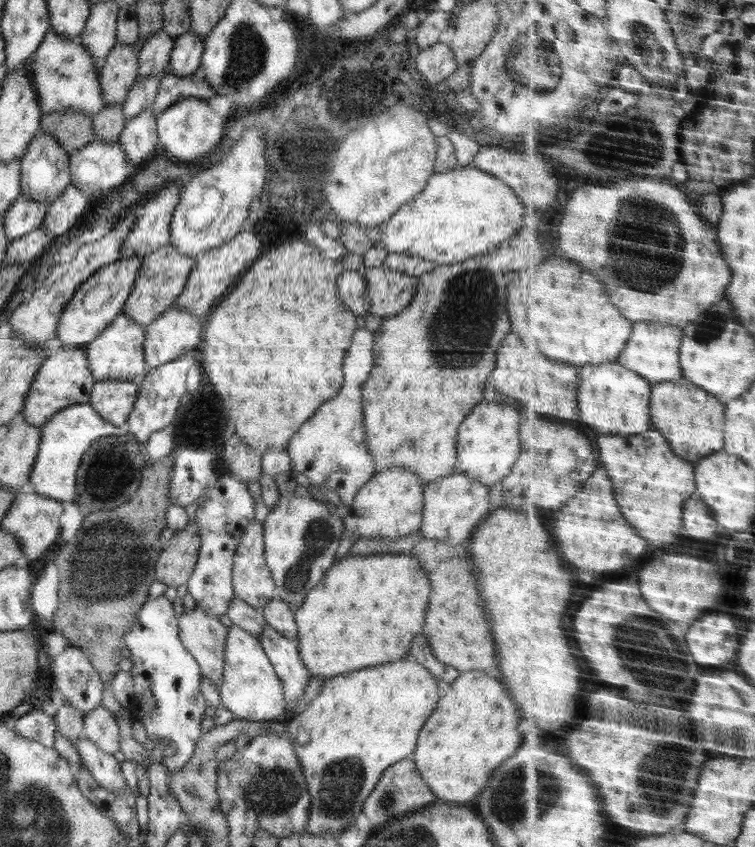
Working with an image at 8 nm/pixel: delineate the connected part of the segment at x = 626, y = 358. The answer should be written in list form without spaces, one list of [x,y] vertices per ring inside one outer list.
[[[642,321],[635,326],[634,336],[628,342],[628,348],[620,355],[619,362],[651,380],[652,386],[682,379],[684,367],[680,352],[683,350],[685,328],[660,321]]]

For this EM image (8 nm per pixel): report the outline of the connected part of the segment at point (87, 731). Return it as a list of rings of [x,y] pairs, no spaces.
[[[99,708],[84,715],[84,737],[106,754],[114,755],[121,749],[117,718],[106,708]]]

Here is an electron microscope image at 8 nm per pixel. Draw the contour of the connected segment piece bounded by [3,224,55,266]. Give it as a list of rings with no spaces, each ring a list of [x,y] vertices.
[[[42,224],[28,235],[16,238],[7,249],[4,266],[32,262],[36,258],[43,258],[46,246],[54,241],[55,236],[49,234]]]

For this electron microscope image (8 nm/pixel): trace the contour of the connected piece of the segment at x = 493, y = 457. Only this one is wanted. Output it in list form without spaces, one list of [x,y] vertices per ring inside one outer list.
[[[508,402],[478,404],[458,426],[455,472],[464,473],[488,486],[501,482],[520,454],[518,428],[522,420],[524,410],[516,410]]]

